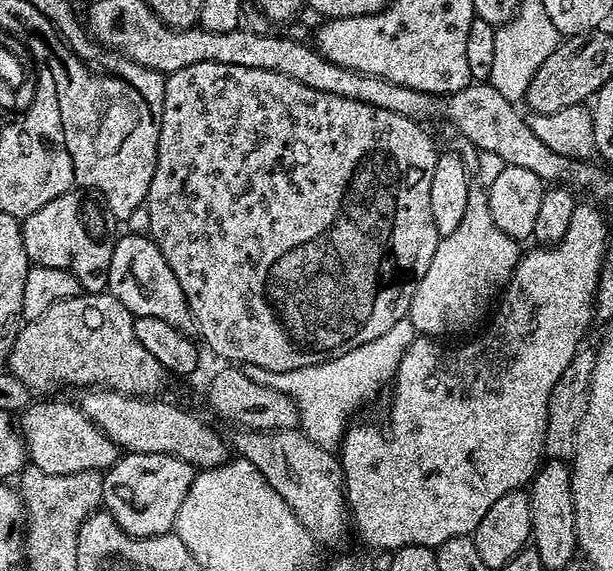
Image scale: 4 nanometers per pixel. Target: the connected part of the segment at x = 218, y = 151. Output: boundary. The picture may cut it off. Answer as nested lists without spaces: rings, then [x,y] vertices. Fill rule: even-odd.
[[[201,63],[188,65],[188,69],[173,71],[165,76],[166,88],[162,101],[162,120],[160,121],[160,137],[158,138],[158,156],[156,157],[156,173],[152,173],[152,185],[148,189],[145,206],[148,209],[150,222],[149,238],[164,253],[164,261],[168,261],[168,269],[176,273],[176,281],[180,281],[180,289],[184,289],[184,297],[188,301],[188,309],[193,326],[198,326],[202,334],[201,342],[211,347],[220,358],[234,365],[245,365],[247,368],[259,367],[265,371],[291,371],[308,365],[320,365],[356,349],[360,345],[368,345],[368,341],[376,341],[383,333],[388,333],[396,321],[407,318],[412,305],[412,297],[416,293],[416,285],[420,285],[420,277],[428,273],[428,265],[432,265],[432,253],[436,253],[439,233],[436,221],[432,221],[432,173],[436,173],[436,161],[439,148],[434,148],[430,135],[423,124],[416,119],[400,117],[400,113],[388,113],[388,109],[376,109],[376,105],[364,105],[364,101],[352,101],[348,97],[336,97],[336,93],[320,93],[320,89],[308,89],[308,85],[300,85],[300,81],[292,81],[292,77],[284,77],[284,73],[272,73],[272,69],[244,69],[244,65],[220,65],[219,63]]]

